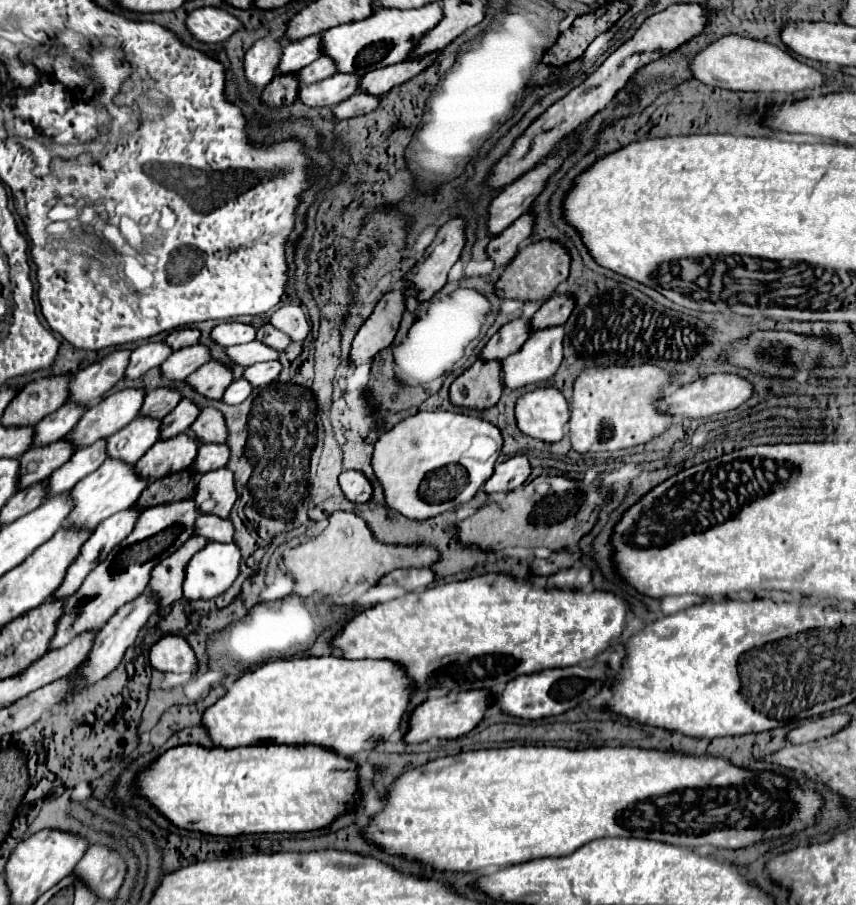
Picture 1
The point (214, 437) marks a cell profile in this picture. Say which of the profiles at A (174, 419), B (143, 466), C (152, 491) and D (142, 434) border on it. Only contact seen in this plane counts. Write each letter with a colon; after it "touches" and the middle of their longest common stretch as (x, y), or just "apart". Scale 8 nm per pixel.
A: touches (194, 420)
B: touches (194, 437)
C: apart
D: apart

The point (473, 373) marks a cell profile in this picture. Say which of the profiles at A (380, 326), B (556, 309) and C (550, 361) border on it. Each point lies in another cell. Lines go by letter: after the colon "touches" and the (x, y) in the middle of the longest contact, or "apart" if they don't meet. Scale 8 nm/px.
A: apart
B: apart
C: touches (500, 375)

